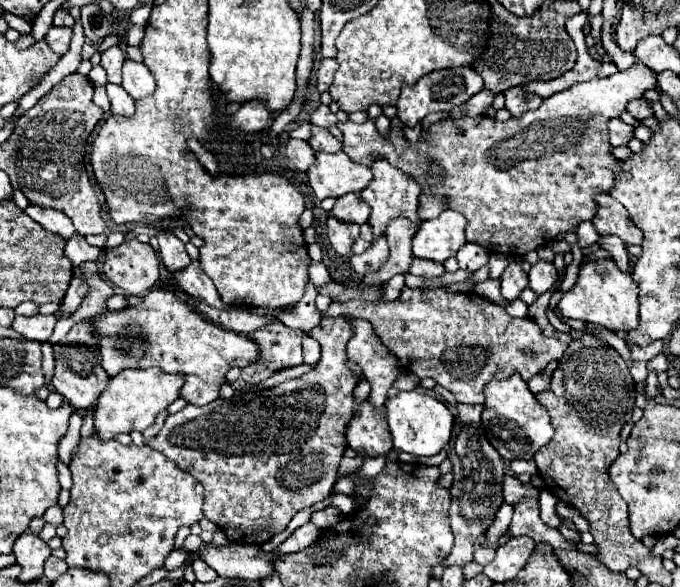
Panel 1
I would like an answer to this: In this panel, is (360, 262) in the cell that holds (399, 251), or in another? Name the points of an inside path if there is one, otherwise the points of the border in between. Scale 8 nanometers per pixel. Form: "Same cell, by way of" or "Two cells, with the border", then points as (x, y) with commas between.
Two cells, with the border (358, 276), (367, 276), (368, 274), (376, 273), (380, 269), (380, 266), (383, 266), (384, 262), (388, 261), (389, 246), (385, 235)

